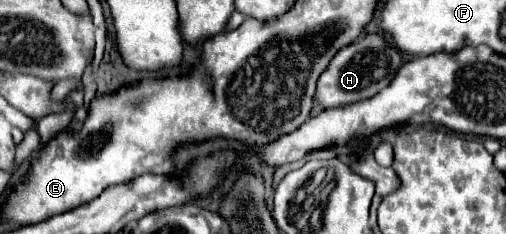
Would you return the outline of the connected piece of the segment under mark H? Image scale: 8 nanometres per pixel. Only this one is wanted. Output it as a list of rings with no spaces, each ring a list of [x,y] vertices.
[[[366,34],[352,42],[350,46],[342,48],[330,62],[330,66],[322,72],[316,88],[316,102],[324,108],[338,108],[348,106],[360,100],[368,100],[376,96],[382,88],[390,86],[398,68],[402,66],[404,56],[398,48],[386,42],[382,34]]]

